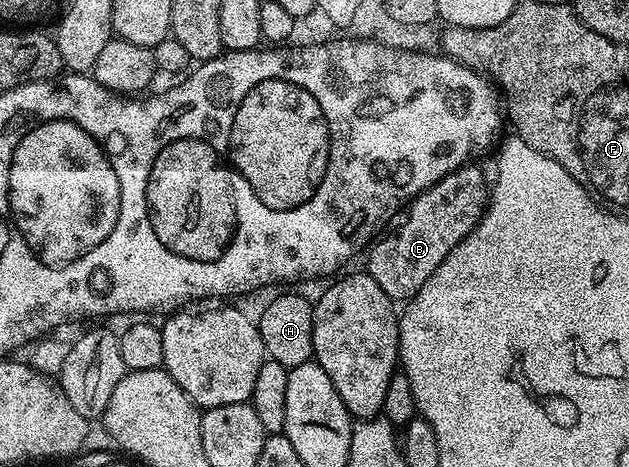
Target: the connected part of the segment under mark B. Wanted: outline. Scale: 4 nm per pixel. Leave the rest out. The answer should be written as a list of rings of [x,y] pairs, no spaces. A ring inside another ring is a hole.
[[[475,167],[458,168],[426,188],[406,209],[403,225],[392,236],[384,235],[370,245],[365,271],[391,301],[406,302],[419,293],[433,270],[479,224],[489,203],[489,184],[483,181],[482,170]]]

